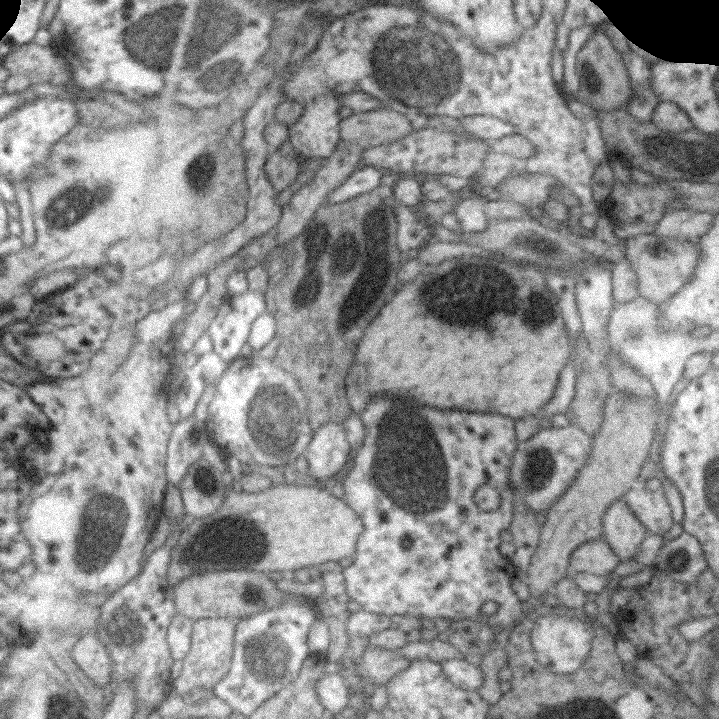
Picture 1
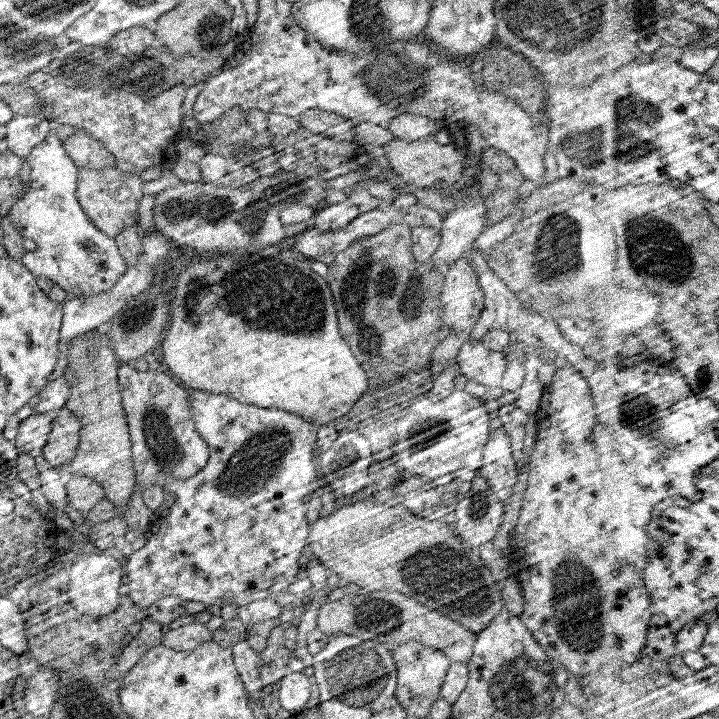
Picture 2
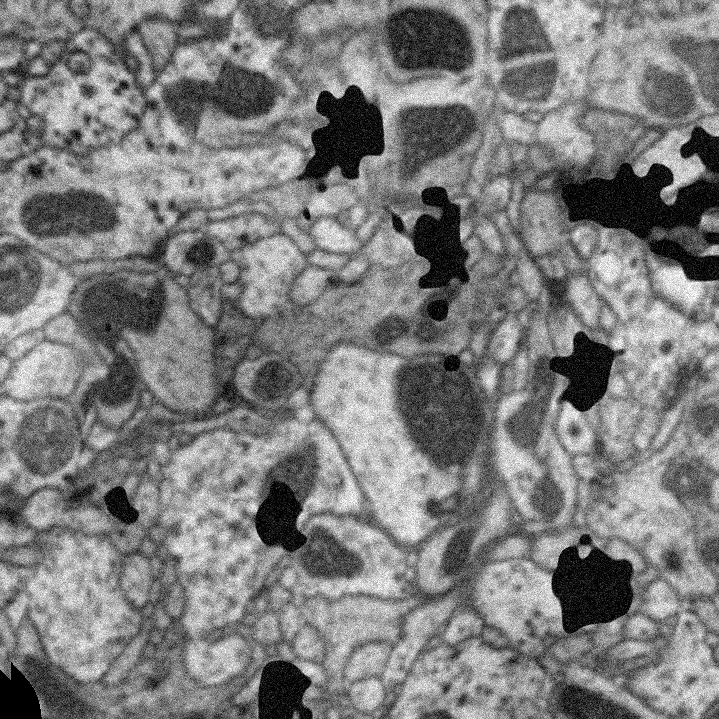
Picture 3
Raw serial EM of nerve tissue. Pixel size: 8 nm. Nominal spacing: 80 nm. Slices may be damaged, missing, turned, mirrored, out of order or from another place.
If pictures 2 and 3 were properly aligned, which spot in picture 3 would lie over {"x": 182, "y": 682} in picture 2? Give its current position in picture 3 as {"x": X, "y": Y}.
{"x": 90, "y": 605}

